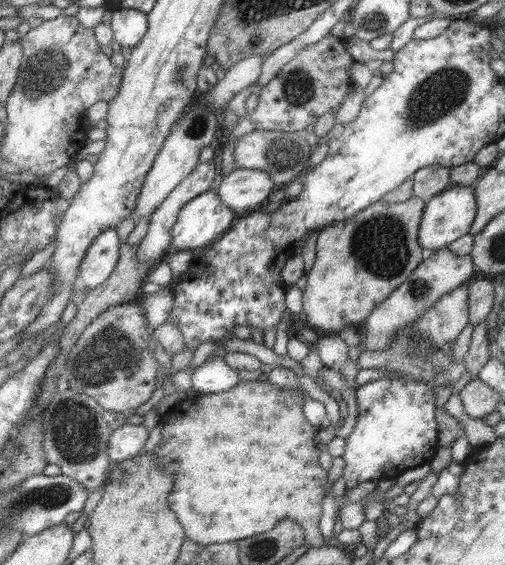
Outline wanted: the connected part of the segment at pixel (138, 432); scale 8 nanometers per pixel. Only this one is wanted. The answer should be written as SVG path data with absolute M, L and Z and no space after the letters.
M124 423L108 437L108 458L114 464L138 455L147 438L148 430L142 424Z

